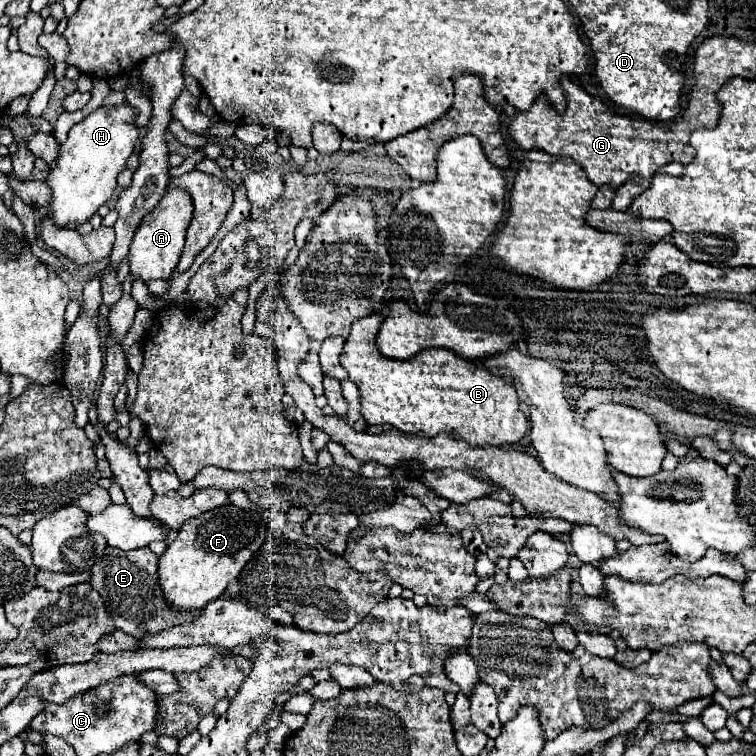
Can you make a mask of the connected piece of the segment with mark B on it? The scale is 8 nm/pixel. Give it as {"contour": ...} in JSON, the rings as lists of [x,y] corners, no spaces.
{"contour":[[[378,312],[354,320],[340,356],[348,378],[360,388],[362,416],[368,424],[390,424],[404,434],[424,432],[426,436],[434,436],[446,432],[476,446],[516,444],[524,438],[528,420],[520,410],[510,380],[502,380],[486,368],[478,368],[474,362],[440,348],[422,350],[418,356],[402,362],[368,356],[368,352],[378,352],[376,334],[382,322],[384,316]]]}

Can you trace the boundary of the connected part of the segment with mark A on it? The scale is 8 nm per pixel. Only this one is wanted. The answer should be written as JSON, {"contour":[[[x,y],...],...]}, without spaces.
{"contour":[[[170,188],[164,192],[164,196],[156,204],[156,208],[142,218],[142,222],[134,234],[134,240],[130,244],[132,276],[140,276],[148,284],[150,280],[156,280],[156,278],[166,280],[174,272],[174,268],[180,260],[182,248],[184,248],[184,236],[186,236],[186,228],[192,220],[192,212],[194,212],[194,204],[192,204],[190,194],[184,188]]]}

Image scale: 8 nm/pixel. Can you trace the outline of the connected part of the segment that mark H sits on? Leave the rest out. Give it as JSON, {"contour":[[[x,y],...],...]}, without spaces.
{"contour":[[[128,102],[120,106],[100,106],[70,130],[68,140],[60,146],[56,166],[50,168],[46,176],[46,184],[52,188],[52,204],[46,208],[46,214],[58,226],[76,228],[88,222],[90,216],[110,200],[118,174],[126,170],[126,160],[142,138],[136,126],[136,114],[138,110]]]}

